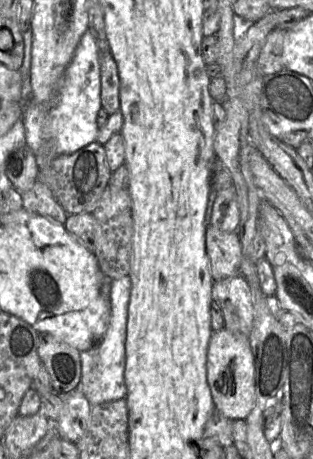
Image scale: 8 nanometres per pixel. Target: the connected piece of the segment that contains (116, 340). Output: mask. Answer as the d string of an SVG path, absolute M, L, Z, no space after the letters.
M126 275L110 282L111 314L109 325L103 339L81 356L81 381L77 389L86 396L93 406L126 397L127 387L124 372L126 364L126 332L128 306L131 294L131 278Z

